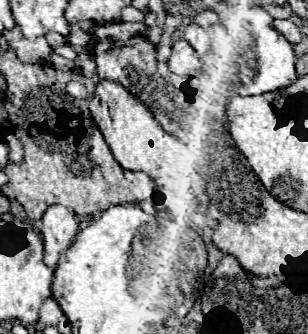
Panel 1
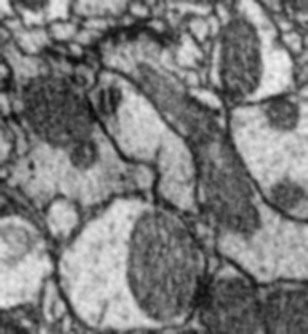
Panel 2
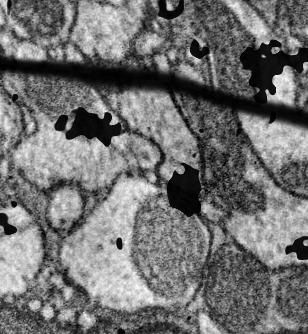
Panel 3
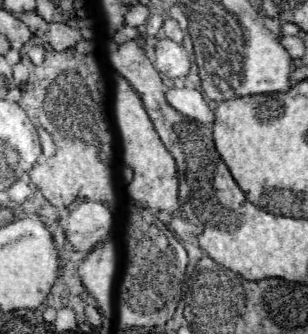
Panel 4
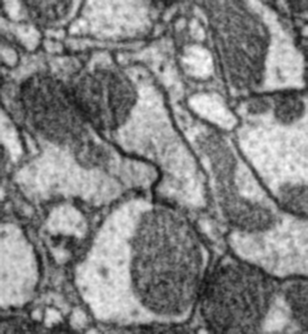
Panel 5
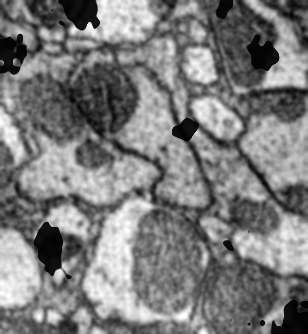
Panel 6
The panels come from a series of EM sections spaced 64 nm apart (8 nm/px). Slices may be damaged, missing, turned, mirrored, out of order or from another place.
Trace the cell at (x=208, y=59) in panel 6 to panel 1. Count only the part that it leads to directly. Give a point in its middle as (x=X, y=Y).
(x=184, y=62)

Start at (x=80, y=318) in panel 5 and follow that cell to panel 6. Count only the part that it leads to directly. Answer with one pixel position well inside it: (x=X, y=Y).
(x=82, y=319)

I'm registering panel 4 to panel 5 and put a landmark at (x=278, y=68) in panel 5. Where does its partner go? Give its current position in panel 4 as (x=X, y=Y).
(x=263, y=68)

